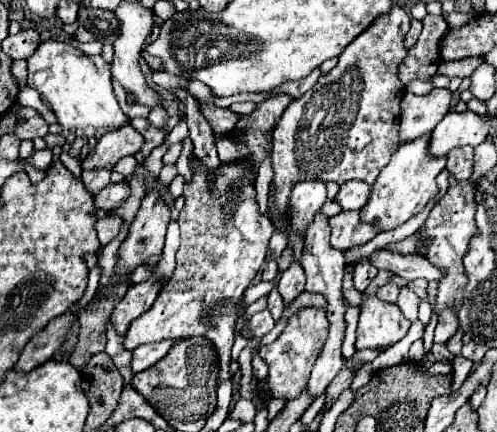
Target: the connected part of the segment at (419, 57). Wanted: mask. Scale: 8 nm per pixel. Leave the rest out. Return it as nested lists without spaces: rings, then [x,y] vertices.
[[[425,16],[423,32],[413,48],[409,48],[407,58],[399,64],[399,80],[409,84],[411,80],[427,80],[437,72],[441,64],[439,42],[449,30],[443,16]]]

